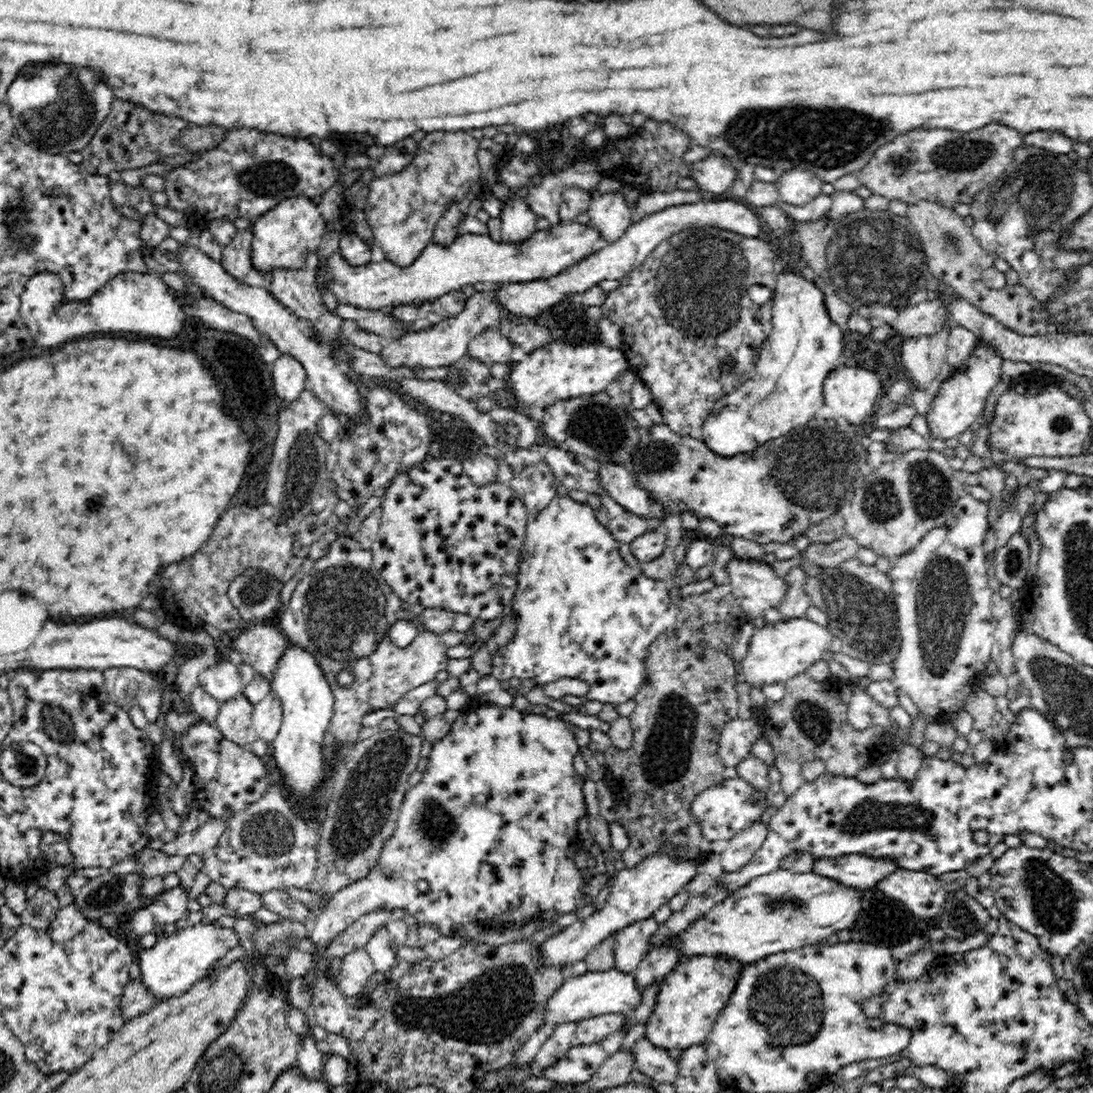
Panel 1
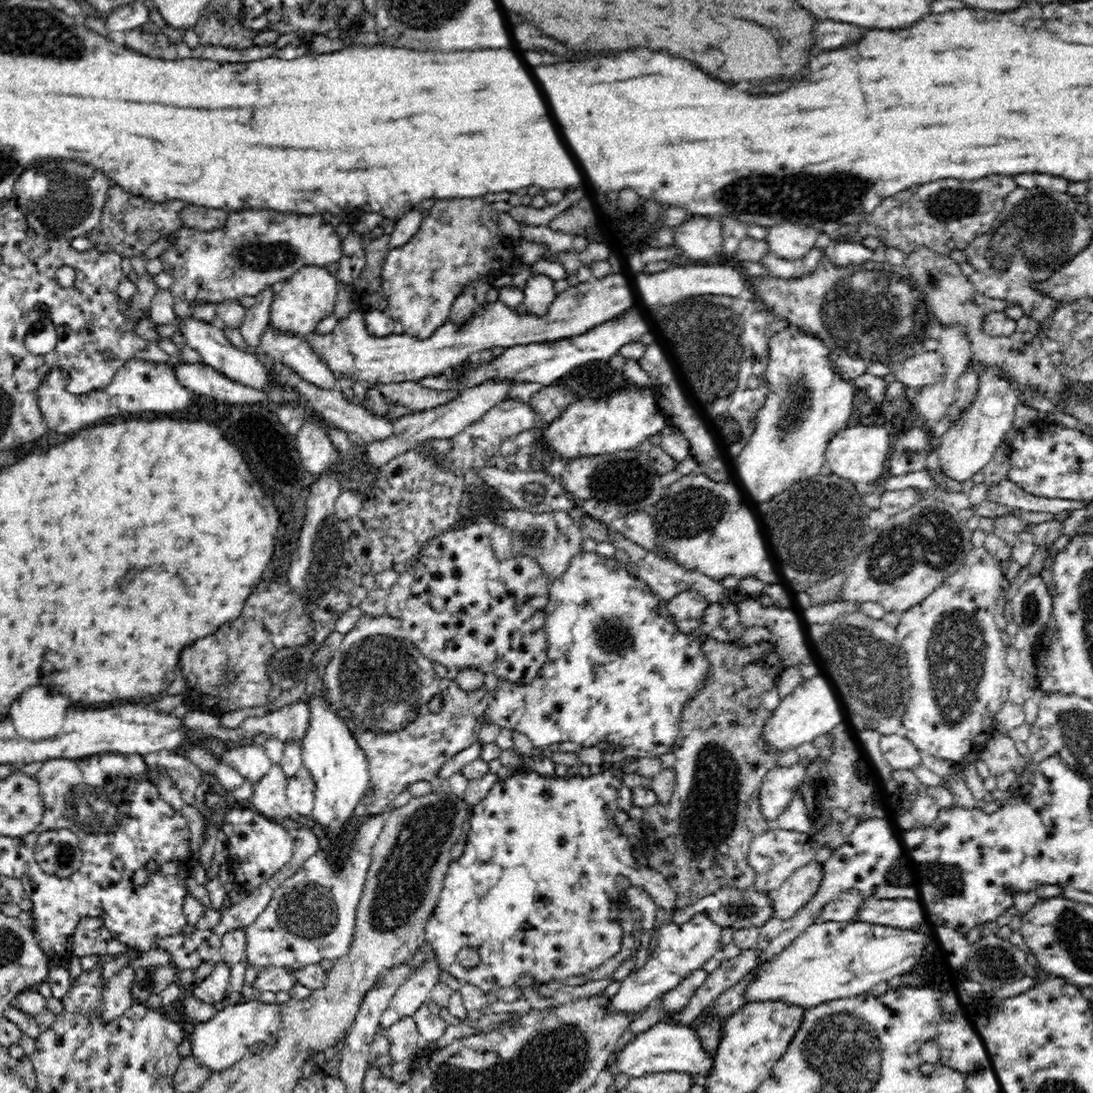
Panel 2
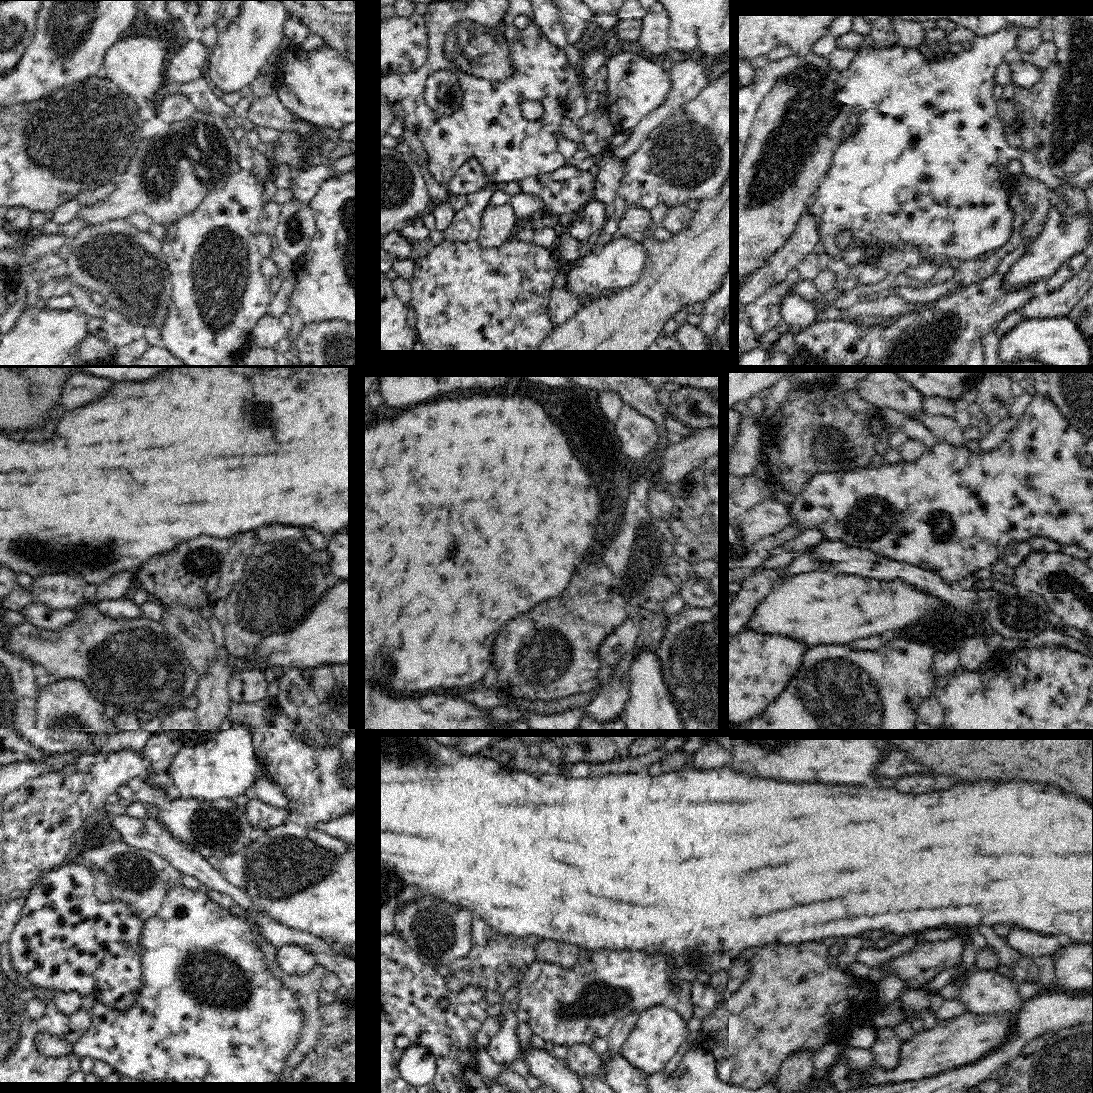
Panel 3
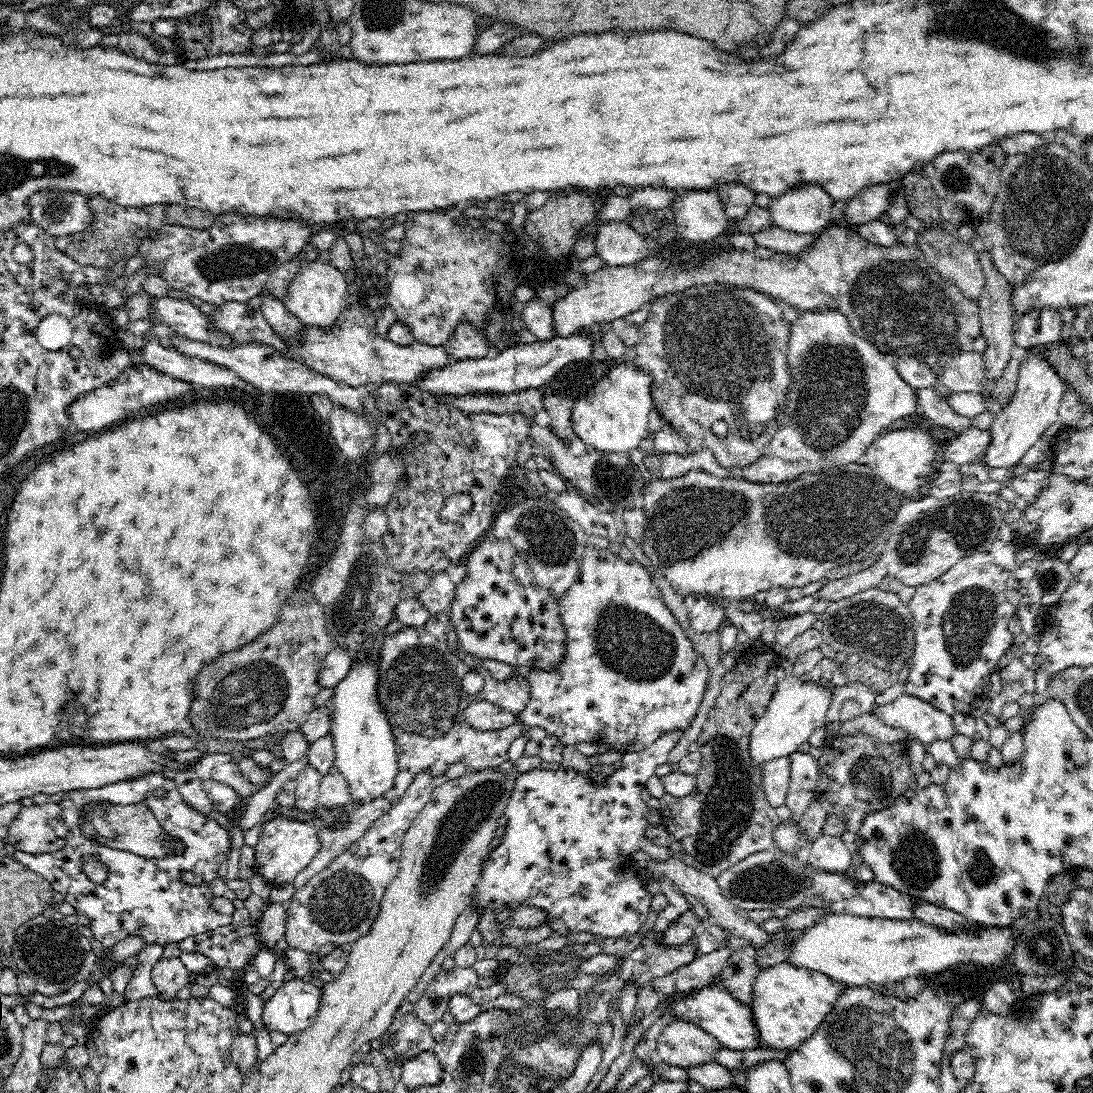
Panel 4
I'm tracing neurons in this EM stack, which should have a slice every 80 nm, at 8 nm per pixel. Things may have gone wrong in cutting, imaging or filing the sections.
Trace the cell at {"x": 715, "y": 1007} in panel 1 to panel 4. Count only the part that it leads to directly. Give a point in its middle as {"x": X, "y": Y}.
{"x": 791, "y": 1000}

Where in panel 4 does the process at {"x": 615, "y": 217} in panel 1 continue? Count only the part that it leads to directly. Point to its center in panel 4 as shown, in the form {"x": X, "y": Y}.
{"x": 616, "y": 244}

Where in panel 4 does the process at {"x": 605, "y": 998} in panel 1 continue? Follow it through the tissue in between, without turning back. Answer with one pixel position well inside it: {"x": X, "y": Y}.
{"x": 716, "y": 1011}

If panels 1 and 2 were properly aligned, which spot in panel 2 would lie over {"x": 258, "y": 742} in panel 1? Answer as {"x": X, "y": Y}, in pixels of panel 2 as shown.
{"x": 293, "y": 820}

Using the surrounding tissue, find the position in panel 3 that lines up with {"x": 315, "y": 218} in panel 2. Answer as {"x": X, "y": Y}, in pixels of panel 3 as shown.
{"x": 664, "y": 959}

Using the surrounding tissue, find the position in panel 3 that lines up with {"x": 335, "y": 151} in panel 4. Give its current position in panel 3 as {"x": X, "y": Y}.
{"x": 709, "y": 873}

